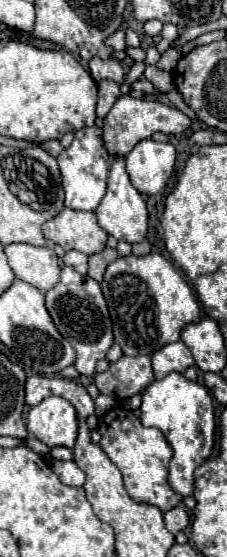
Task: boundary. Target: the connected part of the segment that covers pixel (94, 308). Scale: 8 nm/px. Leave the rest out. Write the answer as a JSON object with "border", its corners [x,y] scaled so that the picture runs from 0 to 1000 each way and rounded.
{"border":[[[269,481],[260,506],[198,524],[198,546],[207,560],[225,564],[260,600],[322,621],[339,643],[330,643],[330,661],[366,675],[410,675],[419,671],[419,654],[427,646],[463,643],[471,628],[498,618],[498,592],[489,592],[489,571],[471,560],[463,535],[445,528],[436,510],[366,496],[348,488],[322,488],[322,481]]]}

